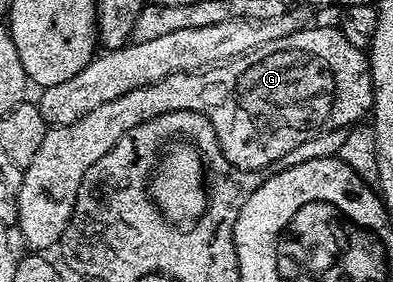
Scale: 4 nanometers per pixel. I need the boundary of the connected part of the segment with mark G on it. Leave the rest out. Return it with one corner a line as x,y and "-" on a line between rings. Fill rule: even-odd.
308,27
299,29
293,35
285,35
285,39
277,39
265,43
261,47
257,47
253,51
249,51
245,55
235,58
233,61
224,61
220,64
210,66
202,71
194,73
174,73
152,85
145,87
137,87
133,91
129,91
125,95
121,95
117,99
109,99
109,103
101,103
101,107
93,107
93,111
89,111
89,115
85,115
81,119
77,119
77,123
72,125
56,125
48,128
45,135
45,143
41,143
40,150
37,155
33,155
33,163
29,163
23,169
23,183
19,192
19,216
17,218
17,226
19,225
19,233
23,236
23,241
28,245
31,251
47,251
50,245
58,246
61,238
66,234
68,225
71,224
71,212
75,206
77,199
77,191
81,187
81,179
85,179
85,171
89,171
89,167
93,167
93,163
97,163
97,159
101,159
101,155
105,155
105,151
109,151
119,140
123,138
126,132
131,128
137,127
143,121
152,121
166,113
176,113
177,111
193,111
194,113
203,113
211,121
211,126
215,128
215,134
220,145
223,146
227,161
236,170
261,169
274,160
280,159
281,156
293,151
293,147
301,147
301,143
306,143
308,139
313,139
322,133
328,133
334,129
347,129
348,127
362,122
363,117
372,112
375,103
375,84
371,78
371,62
368,54
362,48
354,46
343,34
342,28
333,29
317,29

